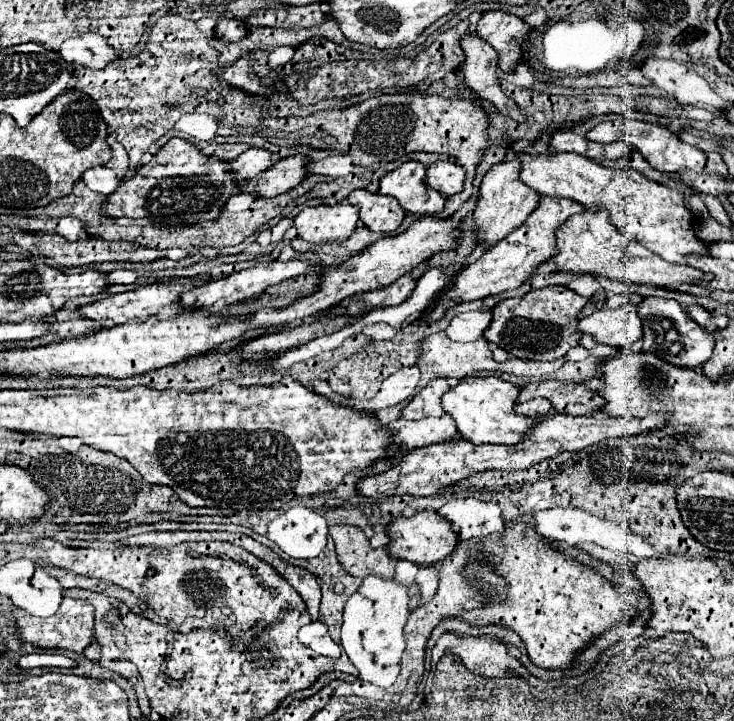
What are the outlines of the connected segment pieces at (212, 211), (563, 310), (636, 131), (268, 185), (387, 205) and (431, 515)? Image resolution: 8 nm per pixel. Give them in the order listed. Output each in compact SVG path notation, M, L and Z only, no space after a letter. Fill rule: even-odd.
M173 137L149 161L139 167L135 177L123 181L113 195L107 197L103 213L109 217L149 219L155 225L197 225L219 217L229 197L237 195L239 183L229 177L231 165L217 157L207 157L193 143Z
M559 285L529 291L523 297L497 303L493 309L493 321L483 333L483 337L499 345L513 357L531 361L555 361L563 357L573 345L577 345L583 337L583 333L579 331L577 315L585 303L585 297Z
M615 117L615 119L607 119L599 125L595 125L591 131L587 131L585 135L589 141L597 141L597 143L613 143L613 141L627 141L631 147L635 147L653 169L657 169L659 173L681 173L681 171L697 171L701 173L705 163L707 163L707 155L703 151L699 151L697 147L681 141L679 135L671 133L669 129L661 127L661 125L653 125L641 119L633 119L633 117Z
M307 155L285 157L277 161L275 167L267 169L267 173L259 175L259 179L249 179L243 185L243 191L259 191L261 197L277 197L281 193L287 193L307 177L307 163Z
M357 189L357 191L349 193L347 201L351 205L359 205L361 221L371 231L391 233L401 225L401 221L405 217L403 207L399 207L399 203L395 199L383 197L379 193L369 193L369 191Z
M421 511L409 519L397 517L387 527L387 533L391 537L387 551L391 555L395 555L397 559L407 559L417 565L433 565L437 561L443 561L447 555L453 553L453 549L457 545L457 535L455 535L451 523L447 523L447 519L443 519L435 511Z

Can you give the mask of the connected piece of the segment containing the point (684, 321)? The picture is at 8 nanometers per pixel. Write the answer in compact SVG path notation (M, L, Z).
M645 299L639 305L639 317L643 319L643 353L653 353L659 359L673 363L677 367L699 369L713 353L715 339L713 335L699 327L687 311L673 299Z

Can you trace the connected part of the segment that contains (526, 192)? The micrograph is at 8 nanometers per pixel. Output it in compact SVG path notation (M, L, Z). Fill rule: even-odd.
M513 155L513 159L507 159L503 163L493 165L483 181L481 181L481 191L479 191L479 203L473 213L473 221L479 227L479 243L487 241L487 247L493 247L499 239L503 239L507 233L511 233L515 227L527 219L527 215L537 207L539 203L539 193L531 191L521 179L519 179L519 159Z

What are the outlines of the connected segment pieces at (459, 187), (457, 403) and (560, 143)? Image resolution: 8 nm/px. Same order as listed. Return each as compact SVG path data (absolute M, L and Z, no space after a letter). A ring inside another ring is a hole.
M437 161L427 169L427 183L443 197L463 191L465 169L455 161Z
M467 377L467 379L461 379L457 387L451 387L443 395L443 409L455 419L457 429L463 435L463 439L475 445L483 445L483 443L517 445L525 441L527 433L531 433L537 423L557 413L557 411L549 411L547 415L533 417L533 419L525 415L517 415L513 411L517 395L519 395L519 389L499 377Z
M555 131L549 143L551 151L571 151L579 155L589 155L589 141L573 131Z

